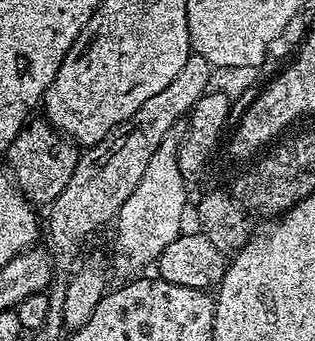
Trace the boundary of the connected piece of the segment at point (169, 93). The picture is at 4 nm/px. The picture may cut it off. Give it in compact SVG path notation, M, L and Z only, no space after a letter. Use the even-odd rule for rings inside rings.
M192 52L189 60L185 60L185 68L181 68L181 72L173 76L173 84L168 84L166 88L161 88L161 92L157 92L157 96L145 100L139 111L120 124L105 141L98 142L96 146L88 146L80 153L77 168L73 168L73 176L69 179L69 184L65 184L65 189L62 190L61 196L57 196L57 200L49 203L48 210L51 211L48 212L47 218L45 214L45 242L47 238L46 245L56 263L71 261L90 234L97 233L107 221L108 225L118 215L121 204L125 204L133 188L137 188L137 180L141 180L141 175L149 165L153 152L157 152L157 144L165 140L165 132L169 132L169 128L173 128L176 122L186 119L197 104L197 100L201 100L201 96L207 93L212 85L211 74L213 67L205 60L205 56Z

